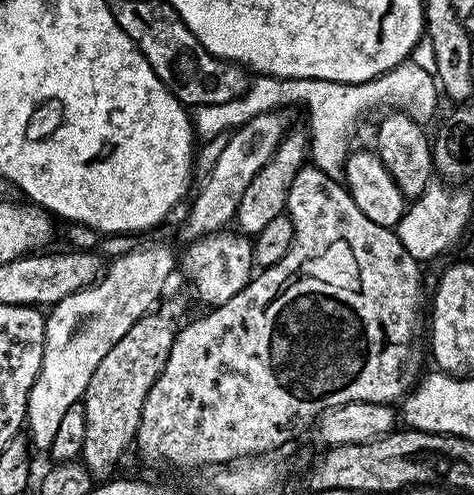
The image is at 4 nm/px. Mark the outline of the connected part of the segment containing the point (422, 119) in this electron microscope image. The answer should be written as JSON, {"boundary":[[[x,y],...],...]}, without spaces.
{"boundary":[[[414,59],[404,60],[386,74],[362,83],[332,82],[320,78],[275,78],[259,74],[238,98],[197,108],[194,113],[194,131],[199,138],[212,139],[228,128],[230,131],[239,128],[260,113],[273,112],[282,107],[278,105],[306,105],[308,112],[318,114],[318,118],[312,120],[308,128],[309,156],[313,166],[342,169],[350,153],[348,141],[344,138],[346,131],[350,123],[356,122],[362,113],[378,103],[386,102],[407,114],[418,125],[426,127],[436,115],[438,97],[440,91],[435,74],[427,66],[425,68],[414,62]]]}

